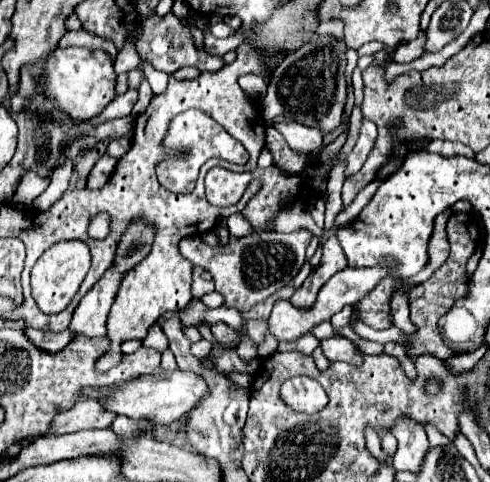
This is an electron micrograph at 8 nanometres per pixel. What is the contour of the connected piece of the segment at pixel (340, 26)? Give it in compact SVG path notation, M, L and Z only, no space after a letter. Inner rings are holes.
M339 20L320 23L317 28L319 36L333 36L342 40L344 37L344 24Z

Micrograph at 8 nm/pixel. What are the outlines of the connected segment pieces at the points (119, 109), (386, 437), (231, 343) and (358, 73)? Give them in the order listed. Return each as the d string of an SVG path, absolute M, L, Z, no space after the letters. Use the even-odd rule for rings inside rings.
M129 88L125 94L117 96L117 100L113 100L113 104L109 104L109 108L105 108L105 112L97 118L93 118L91 122L99 124L101 120L111 120L111 118L123 118L123 116L129 116L133 106L137 102L137 90L135 88Z
M384 429L377 430L377 434L381 440L383 450L385 450L385 452L389 454L389 456L393 456L397 450L397 445L398 445L395 437L391 436L391 433Z
M219 322L219 324L213 324L213 326L211 326L211 332L213 332L215 338L219 340L219 344L229 346L229 348L239 346L239 344L237 344L237 342L239 342L239 334L237 334L233 328L221 326L221 322Z
M356 67L352 73L352 84L354 87L355 104L361 105L364 98L364 83L362 78L362 71L358 67Z

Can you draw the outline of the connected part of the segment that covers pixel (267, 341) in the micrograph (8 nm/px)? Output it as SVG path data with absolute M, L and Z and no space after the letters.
M267 332L263 342L257 346L257 356L265 358L265 356L271 356L275 350L277 350L277 338L271 332Z

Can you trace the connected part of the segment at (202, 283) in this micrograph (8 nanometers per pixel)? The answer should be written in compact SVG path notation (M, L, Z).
M203 268L193 270L193 298L201 298L215 290L212 276Z

